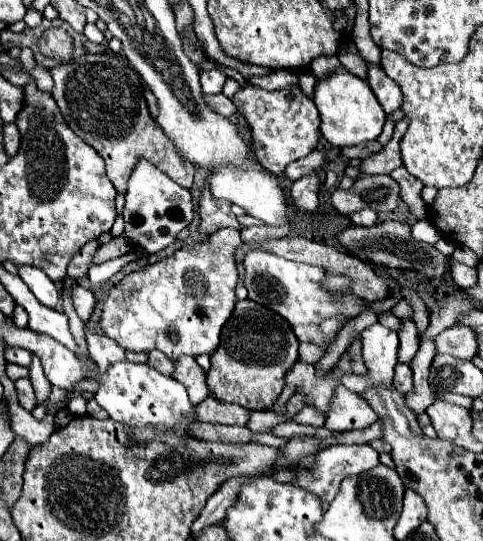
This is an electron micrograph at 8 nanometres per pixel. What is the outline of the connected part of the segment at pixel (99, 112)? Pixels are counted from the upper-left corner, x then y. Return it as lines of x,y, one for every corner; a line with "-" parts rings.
108,53
82,55
78,59
72,59
70,63
60,63
56,67
52,67
50,73
52,73
52,79
54,79
52,95
54,95
54,99
60,107
66,123
72,127
72,131
78,137
82,137
88,145
92,145
102,155
102,159
106,161
106,175
110,177
116,191
126,191
126,181
128,181
128,177
132,173
132,167
134,167
134,161
138,157
150,159
158,169
168,173
182,187
186,187
186,189
192,187
194,165
184,161
176,153
176,147
172,145
172,141
160,131
156,121
150,117
148,107
146,107
146,99
142,95
142,91
144,91
142,81
136,75
136,71
132,71
132,67
128,65
126,59
122,59
118,55
108,55

